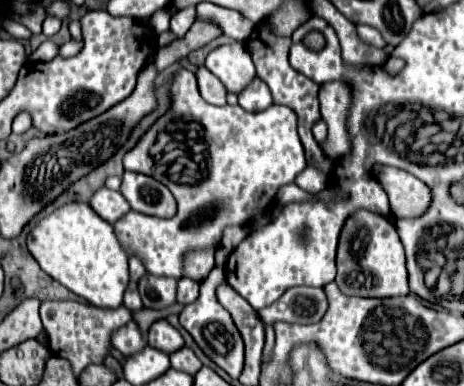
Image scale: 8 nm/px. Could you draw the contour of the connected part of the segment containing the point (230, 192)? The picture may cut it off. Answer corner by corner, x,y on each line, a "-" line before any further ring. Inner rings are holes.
177,70
171,82
171,106
169,110
139,138
135,148
123,156
123,168
131,172
141,172
163,182
175,196
179,210
173,218
163,220
155,216
145,216
139,212
127,212
125,218
119,218
113,228
121,242
121,248
129,256
137,256
143,266
153,276
171,276
181,278
183,272
183,254
189,248
209,248
221,244
223,228
229,224
239,224
239,220
249,220
257,208
263,210
263,202
273,202
277,188
287,182
293,182
295,176
306,166
303,145
295,126
295,114
285,106
269,106
261,112
247,112
241,106
211,106
207,104
195,82
191,70
-
203,142
205,150
197,152
197,144

